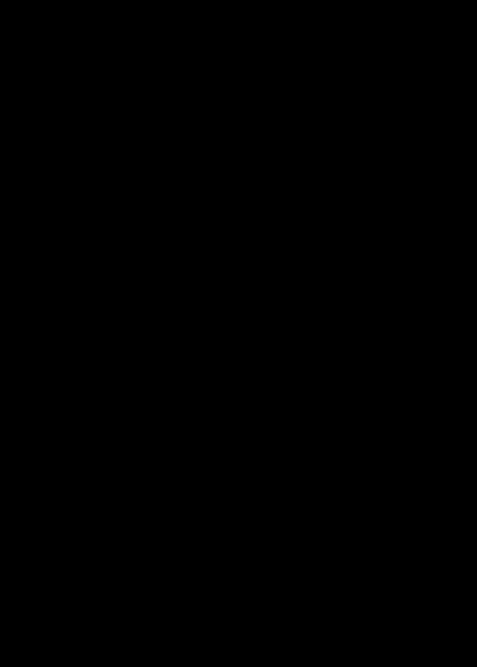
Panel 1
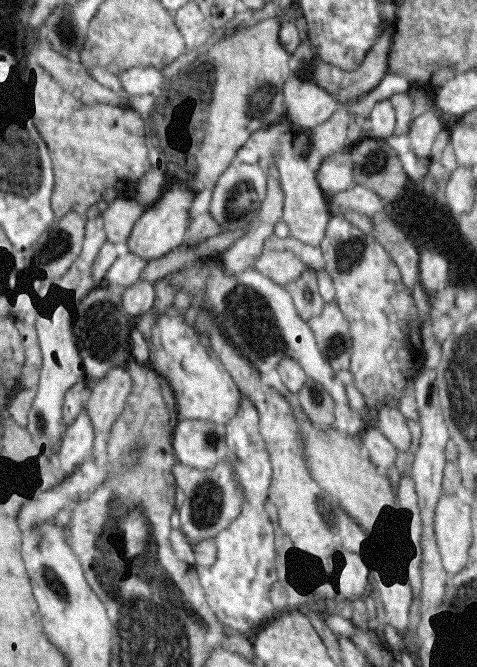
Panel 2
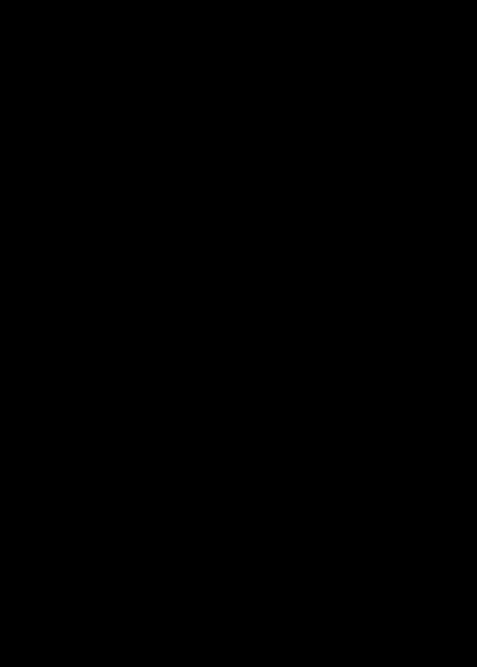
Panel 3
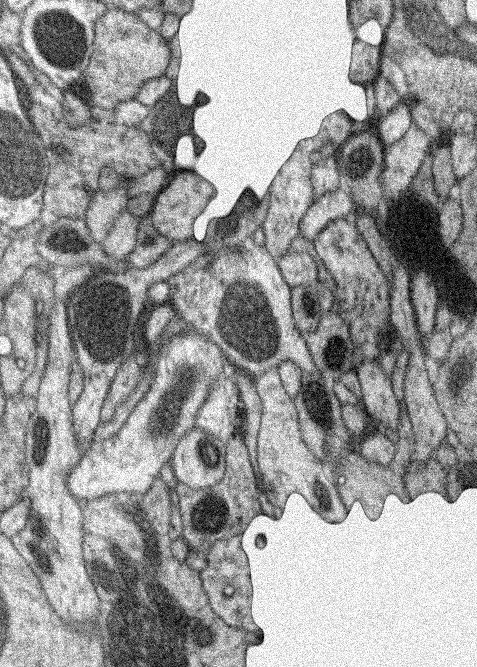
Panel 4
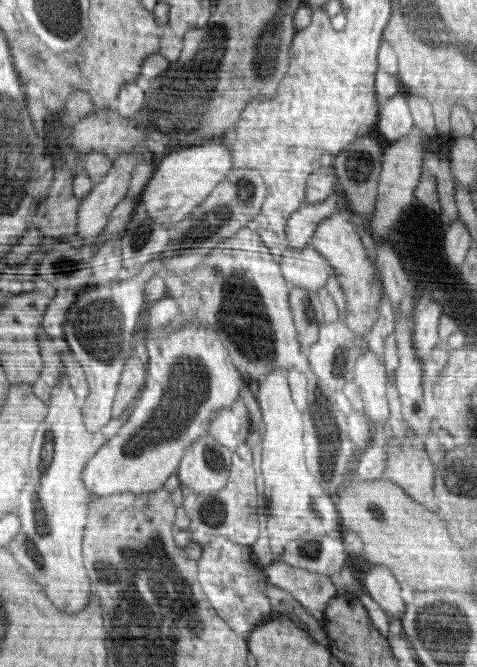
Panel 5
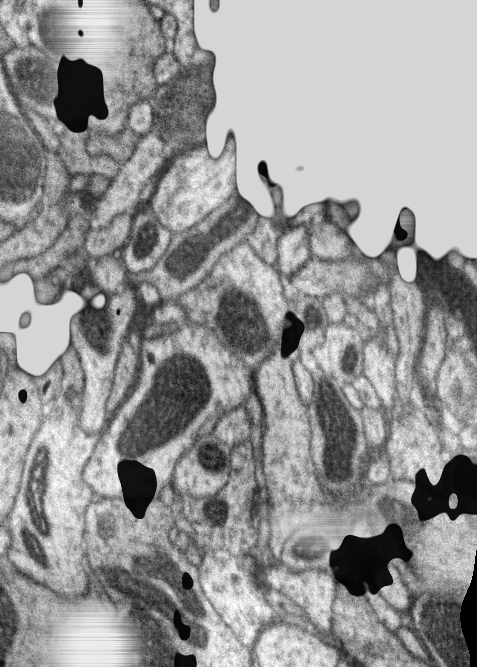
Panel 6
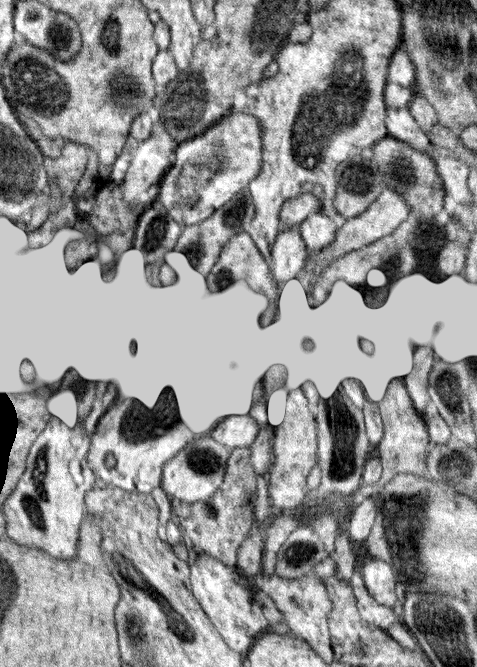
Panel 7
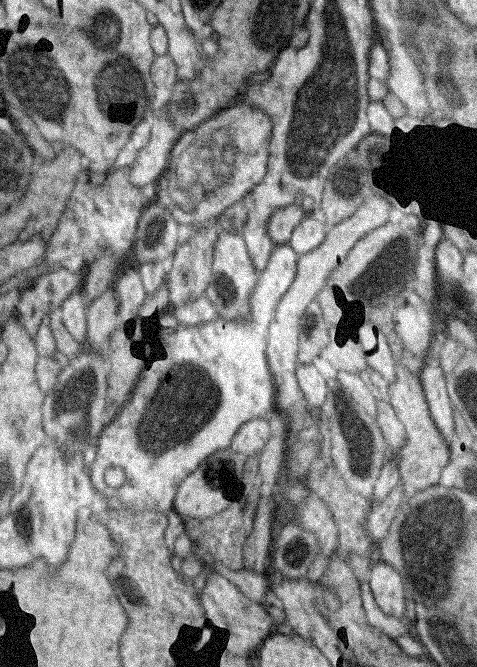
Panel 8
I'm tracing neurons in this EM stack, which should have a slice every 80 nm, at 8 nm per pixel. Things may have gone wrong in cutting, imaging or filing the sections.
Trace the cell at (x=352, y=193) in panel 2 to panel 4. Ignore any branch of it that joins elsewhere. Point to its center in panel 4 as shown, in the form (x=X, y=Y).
(x=338, y=205)

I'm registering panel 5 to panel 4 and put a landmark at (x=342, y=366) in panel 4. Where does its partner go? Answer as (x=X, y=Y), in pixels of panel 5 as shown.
(x=342, y=373)

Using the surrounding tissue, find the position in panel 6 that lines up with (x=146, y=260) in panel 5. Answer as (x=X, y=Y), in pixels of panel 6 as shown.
(x=146, y=268)

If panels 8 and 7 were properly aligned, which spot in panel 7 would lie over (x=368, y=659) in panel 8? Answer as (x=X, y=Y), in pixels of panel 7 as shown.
(x=359, y=655)

